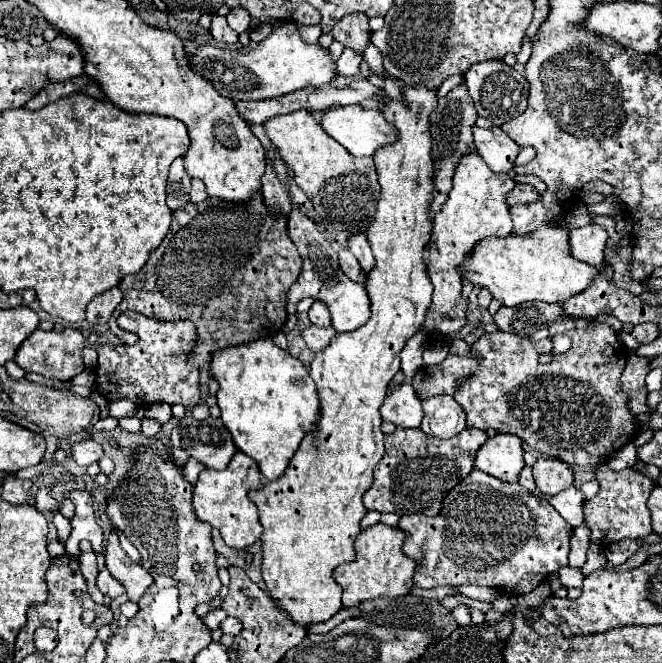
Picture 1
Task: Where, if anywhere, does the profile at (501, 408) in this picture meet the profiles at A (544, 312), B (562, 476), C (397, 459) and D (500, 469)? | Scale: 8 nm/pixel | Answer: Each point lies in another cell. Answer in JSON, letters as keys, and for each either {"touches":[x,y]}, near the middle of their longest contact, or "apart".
{"A":{"touches":[523,336]},"B":{"touches":[559,459]},"C":{"touches":[479,428]},"D":{"touches":[509,433]}}

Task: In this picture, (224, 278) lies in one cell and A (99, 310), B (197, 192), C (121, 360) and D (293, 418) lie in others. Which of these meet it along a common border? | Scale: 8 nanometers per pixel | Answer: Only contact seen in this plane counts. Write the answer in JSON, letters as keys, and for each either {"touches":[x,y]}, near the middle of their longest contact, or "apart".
{"A":{"touches":[118,303]},"B":{"touches":[198,203]},"C":{"touches":[165,321]},"D":{"touches":[231,346]}}

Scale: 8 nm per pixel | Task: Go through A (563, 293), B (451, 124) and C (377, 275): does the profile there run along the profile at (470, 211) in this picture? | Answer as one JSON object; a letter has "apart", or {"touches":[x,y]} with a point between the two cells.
{"A":{"touches":[476,245]},"B":{"touches":[452,182]},"C":{"touches":[427,276]}}

